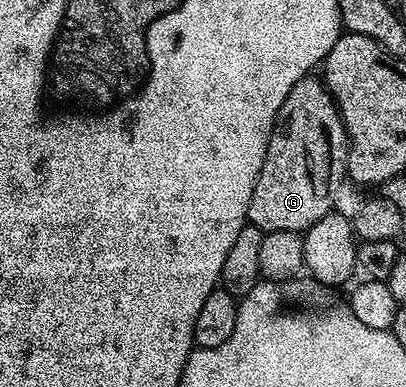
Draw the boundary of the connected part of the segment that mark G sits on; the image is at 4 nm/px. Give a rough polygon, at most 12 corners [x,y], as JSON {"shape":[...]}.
{"shape":[[319,77],[280,109],[250,200],[262,231],[333,213],[348,165],[340,109]]}

